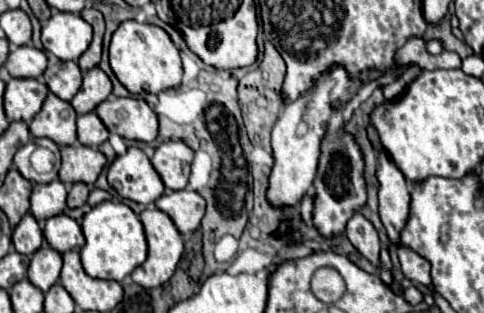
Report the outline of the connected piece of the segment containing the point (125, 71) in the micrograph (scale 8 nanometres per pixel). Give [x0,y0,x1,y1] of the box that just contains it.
[109,21,183,95]

